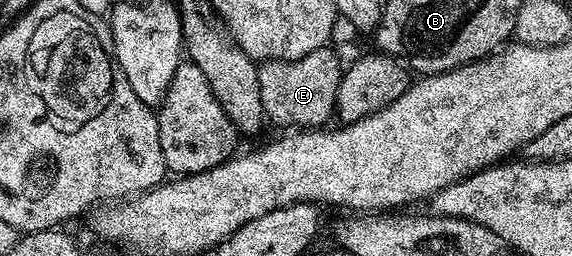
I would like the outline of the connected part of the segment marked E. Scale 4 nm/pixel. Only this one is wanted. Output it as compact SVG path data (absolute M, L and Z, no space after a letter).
M328 45L318 47L313 53L309 53L300 59L268 59L258 64L259 84L261 85L261 105L263 114L268 120L271 119L283 129L319 129L324 126L323 123L329 120L335 113L335 102L337 101L337 91L339 82L343 76L344 64L339 64L340 53L334 46Z

